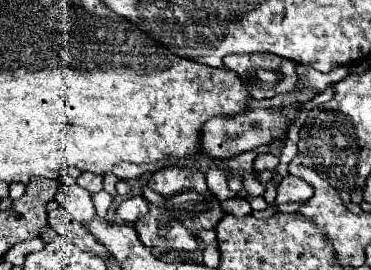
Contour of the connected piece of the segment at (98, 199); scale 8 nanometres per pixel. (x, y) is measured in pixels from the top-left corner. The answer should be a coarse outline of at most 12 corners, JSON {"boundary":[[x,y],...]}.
{"boundary":[[102,189],[102,193],[92,195],[96,215],[104,219],[110,209],[112,197]]}

